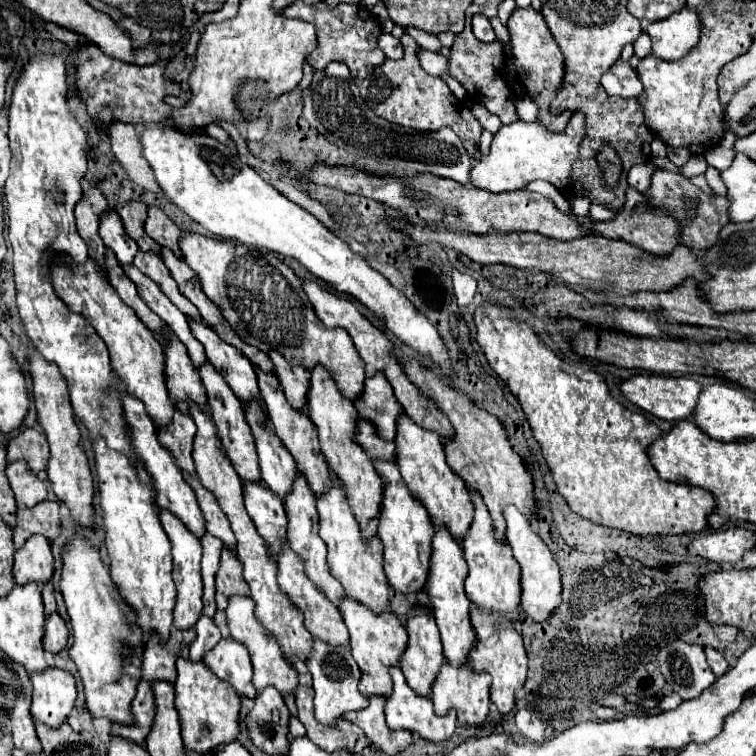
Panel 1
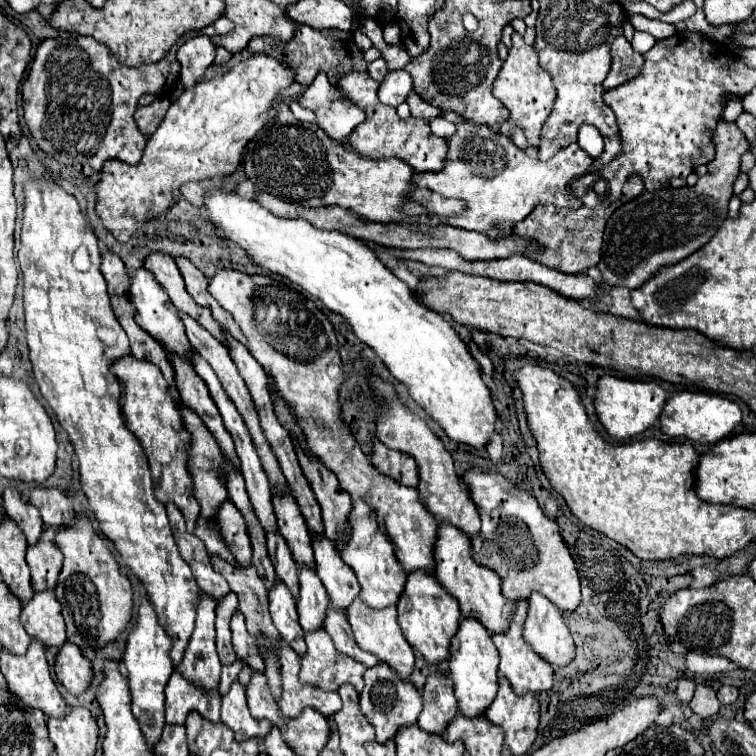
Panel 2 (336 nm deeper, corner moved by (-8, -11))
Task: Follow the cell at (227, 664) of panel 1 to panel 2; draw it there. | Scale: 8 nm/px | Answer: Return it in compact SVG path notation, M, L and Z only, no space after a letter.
M234 682L230 692L222 696L222 722L234 730L238 742L250 738L264 738L272 724L268 720L254 720L246 706L246 692L240 682Z

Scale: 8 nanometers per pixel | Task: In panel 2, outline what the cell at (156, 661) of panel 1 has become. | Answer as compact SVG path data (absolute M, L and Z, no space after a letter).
M174 672L166 686L166 724L184 724L188 712L198 712L210 722L220 722L220 694L194 688Z

